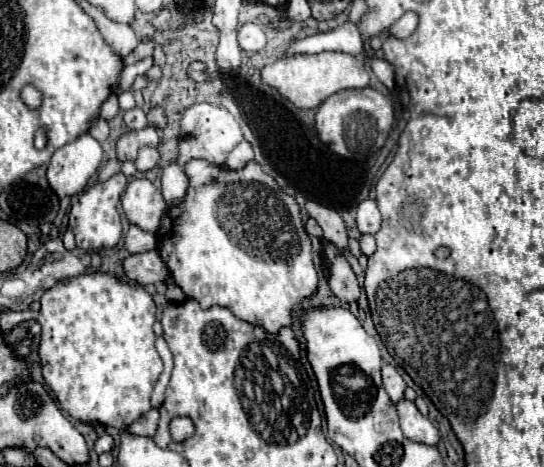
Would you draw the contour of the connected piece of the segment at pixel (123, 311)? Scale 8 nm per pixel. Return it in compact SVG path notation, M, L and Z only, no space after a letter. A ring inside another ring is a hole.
M111 273L79 275L43 293L37 321L43 327L39 343L43 379L59 399L63 411L85 423L123 429L151 409L149 397L163 371L163 361L155 351L155 335L151 329L155 323L155 303L141 285L117 279Z

